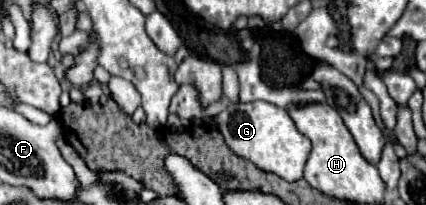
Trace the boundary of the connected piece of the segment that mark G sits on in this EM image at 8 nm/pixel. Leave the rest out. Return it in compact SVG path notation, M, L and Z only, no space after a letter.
M262 100L248 102L248 104L236 102L236 104L228 104L226 110L218 114L214 118L214 124L222 132L232 152L254 162L260 170L272 172L288 182L302 178L306 160L310 156L310 140L298 132L294 120L286 110Z

